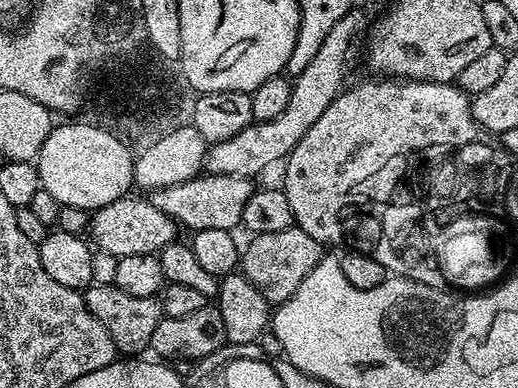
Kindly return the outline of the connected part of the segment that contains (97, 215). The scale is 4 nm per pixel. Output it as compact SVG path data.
M130 194L111 202L107 206L96 209L91 216L92 243L100 251L115 254L117 257L131 254L157 254L161 249L178 239L179 225L159 206L155 206L150 199L140 200L136 194Z

